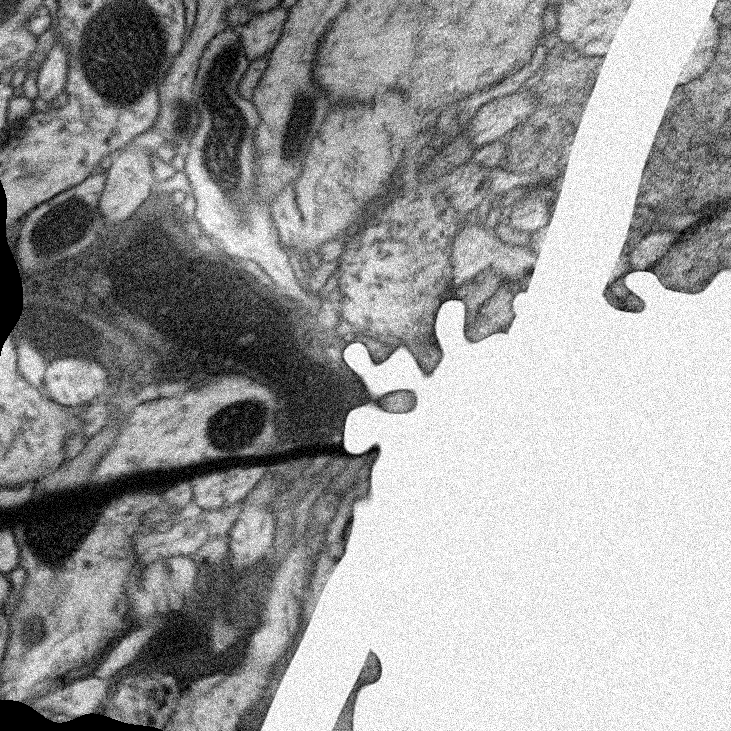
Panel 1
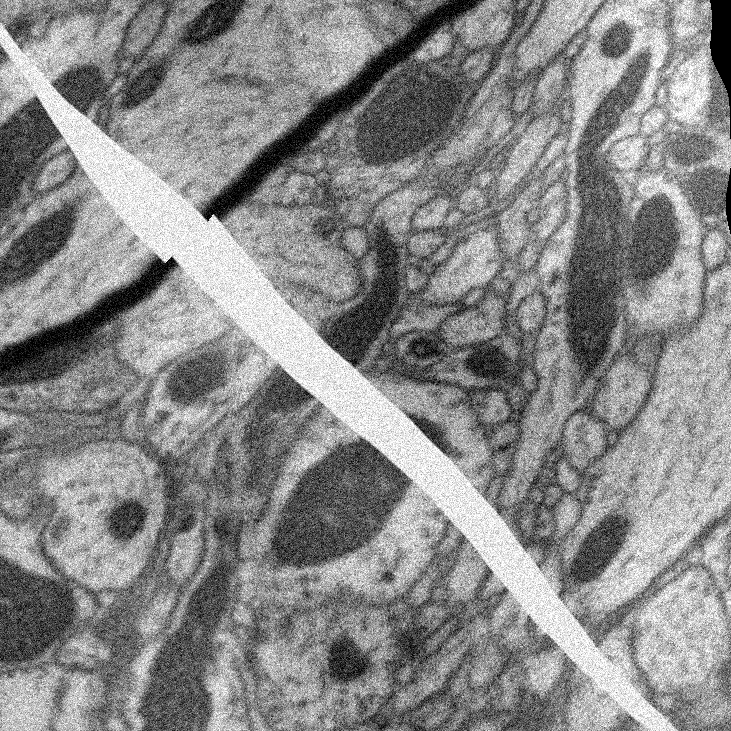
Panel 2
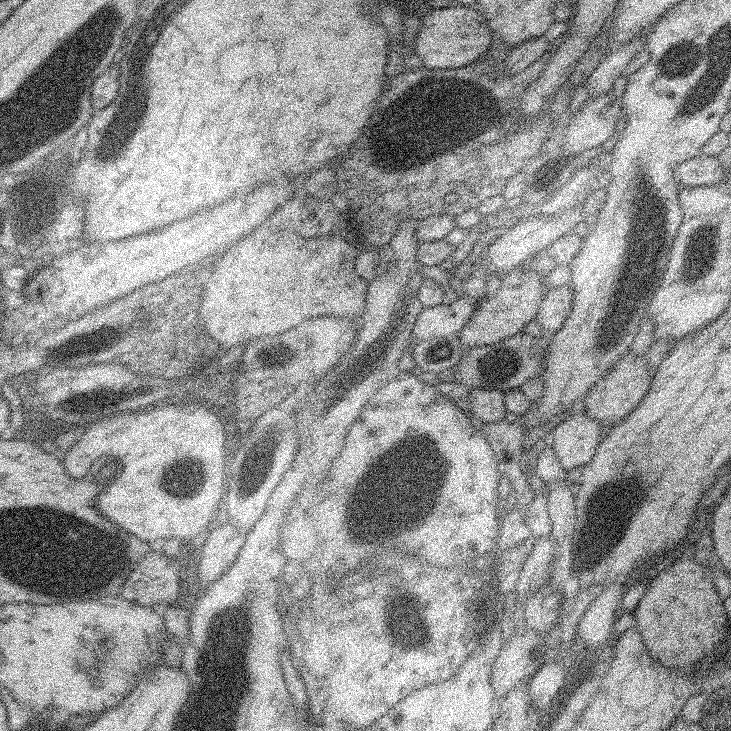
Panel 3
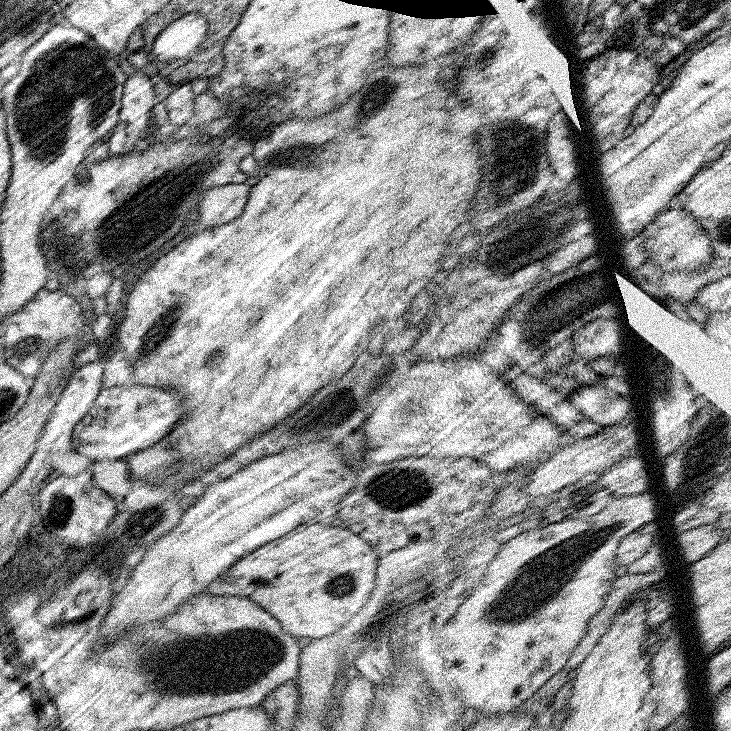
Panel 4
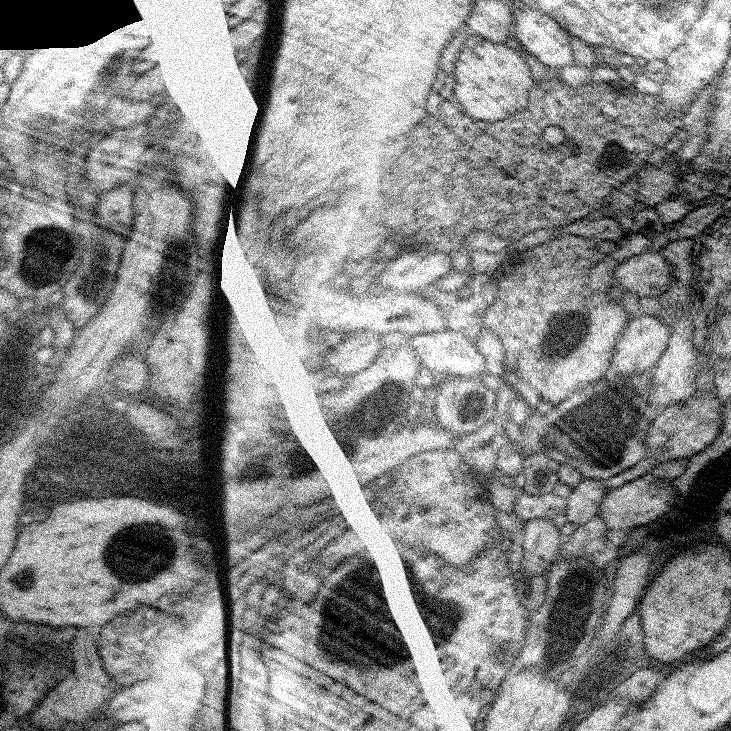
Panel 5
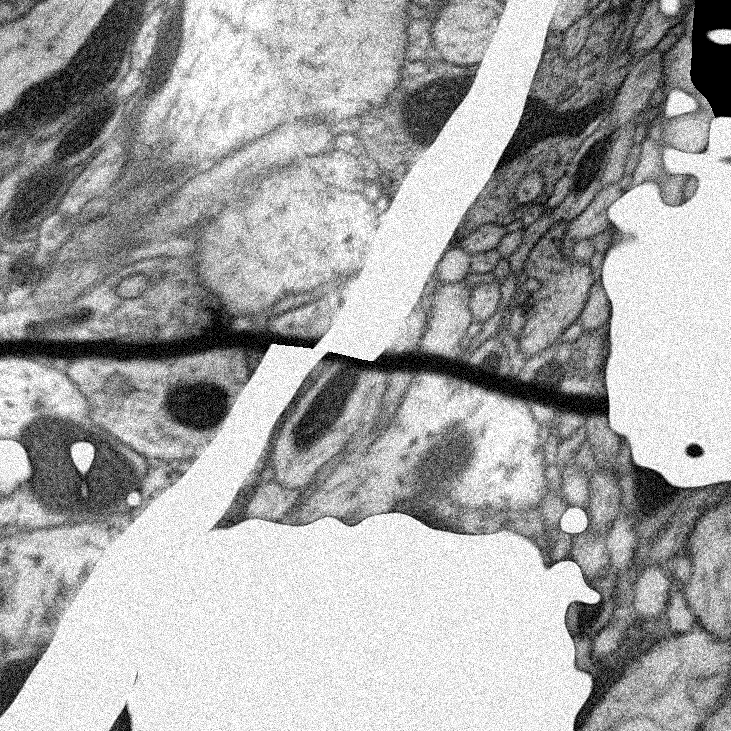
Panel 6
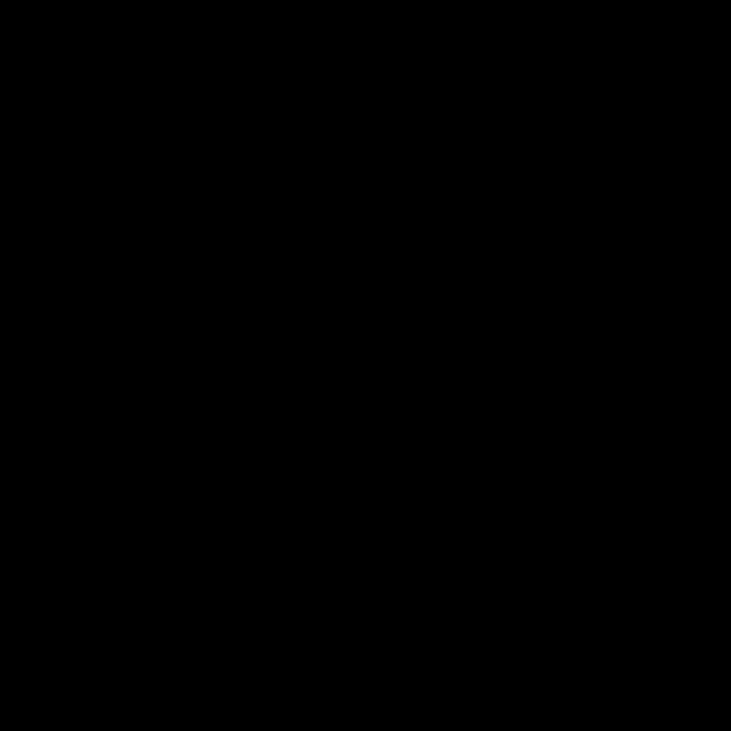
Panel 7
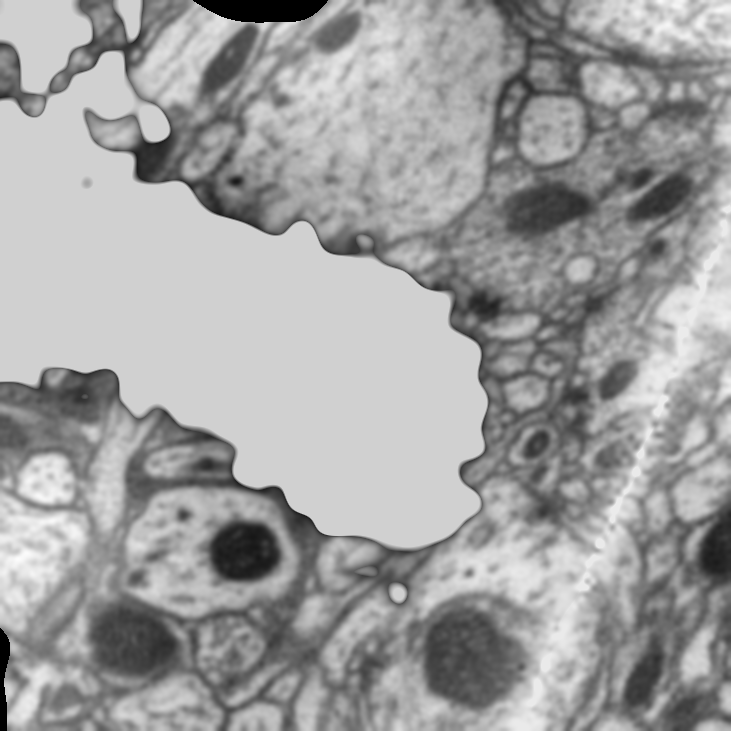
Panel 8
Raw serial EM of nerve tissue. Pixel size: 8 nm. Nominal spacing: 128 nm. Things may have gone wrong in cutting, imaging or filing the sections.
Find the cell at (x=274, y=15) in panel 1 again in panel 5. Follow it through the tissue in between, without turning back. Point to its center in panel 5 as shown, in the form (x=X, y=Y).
(x=115, y=162)

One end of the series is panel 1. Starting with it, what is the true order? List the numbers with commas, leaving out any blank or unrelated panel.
1, 5, 8, 6, 3, 2, 4

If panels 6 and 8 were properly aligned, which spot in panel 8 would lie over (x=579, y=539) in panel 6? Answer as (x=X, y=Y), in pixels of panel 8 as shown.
(x=622, y=639)

